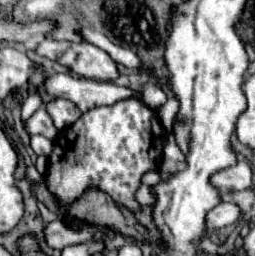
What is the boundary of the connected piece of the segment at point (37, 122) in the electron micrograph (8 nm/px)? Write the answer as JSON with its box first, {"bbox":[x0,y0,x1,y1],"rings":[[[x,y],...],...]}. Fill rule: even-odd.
{"bbox":[24,107,58,141],"rings":[[[40,107],[30,119],[24,121],[24,129],[28,135],[44,135],[50,141],[54,141],[58,137],[58,129],[54,127],[54,123],[44,107]]]}

